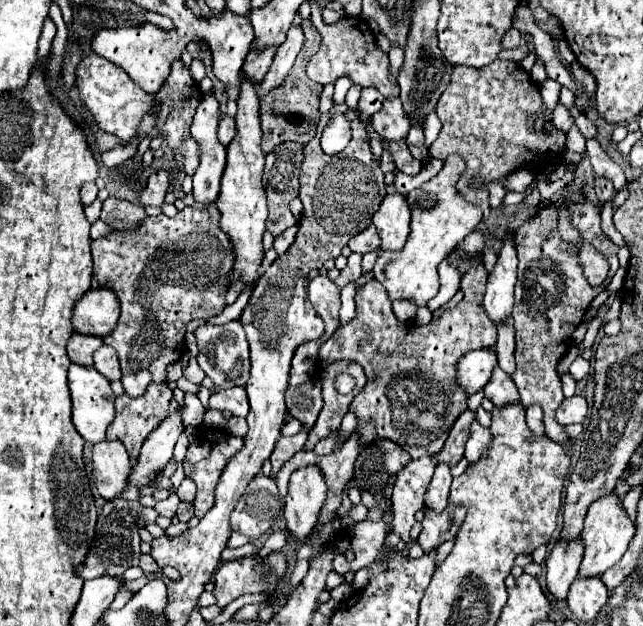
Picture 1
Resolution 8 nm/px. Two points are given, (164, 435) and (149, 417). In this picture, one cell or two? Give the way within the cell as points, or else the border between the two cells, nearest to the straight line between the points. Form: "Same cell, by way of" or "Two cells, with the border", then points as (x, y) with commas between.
Two cells, with the border (138, 459), (140, 456), (141, 448), (143, 447), (145, 440), (148, 440), (149, 434), (152, 434), (159, 427), (159, 424), (168, 416)

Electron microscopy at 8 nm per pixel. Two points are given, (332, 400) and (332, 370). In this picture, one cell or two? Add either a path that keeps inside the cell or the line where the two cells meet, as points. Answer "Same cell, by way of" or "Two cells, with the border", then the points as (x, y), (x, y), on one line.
Same cell, by way of (330, 398)

